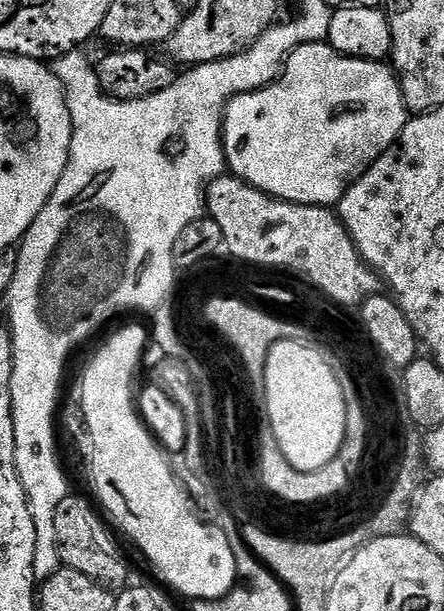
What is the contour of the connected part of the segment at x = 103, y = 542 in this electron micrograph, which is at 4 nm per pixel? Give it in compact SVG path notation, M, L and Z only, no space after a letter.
M70 496L63 500L63 504L55 508L55 540L62 567L83 572L87 580L99 584L104 590L120 592L131 582L129 562L125 559L120 544L113 539L112 532L105 527L106 519L98 513L94 503L90 502L85 498Z

